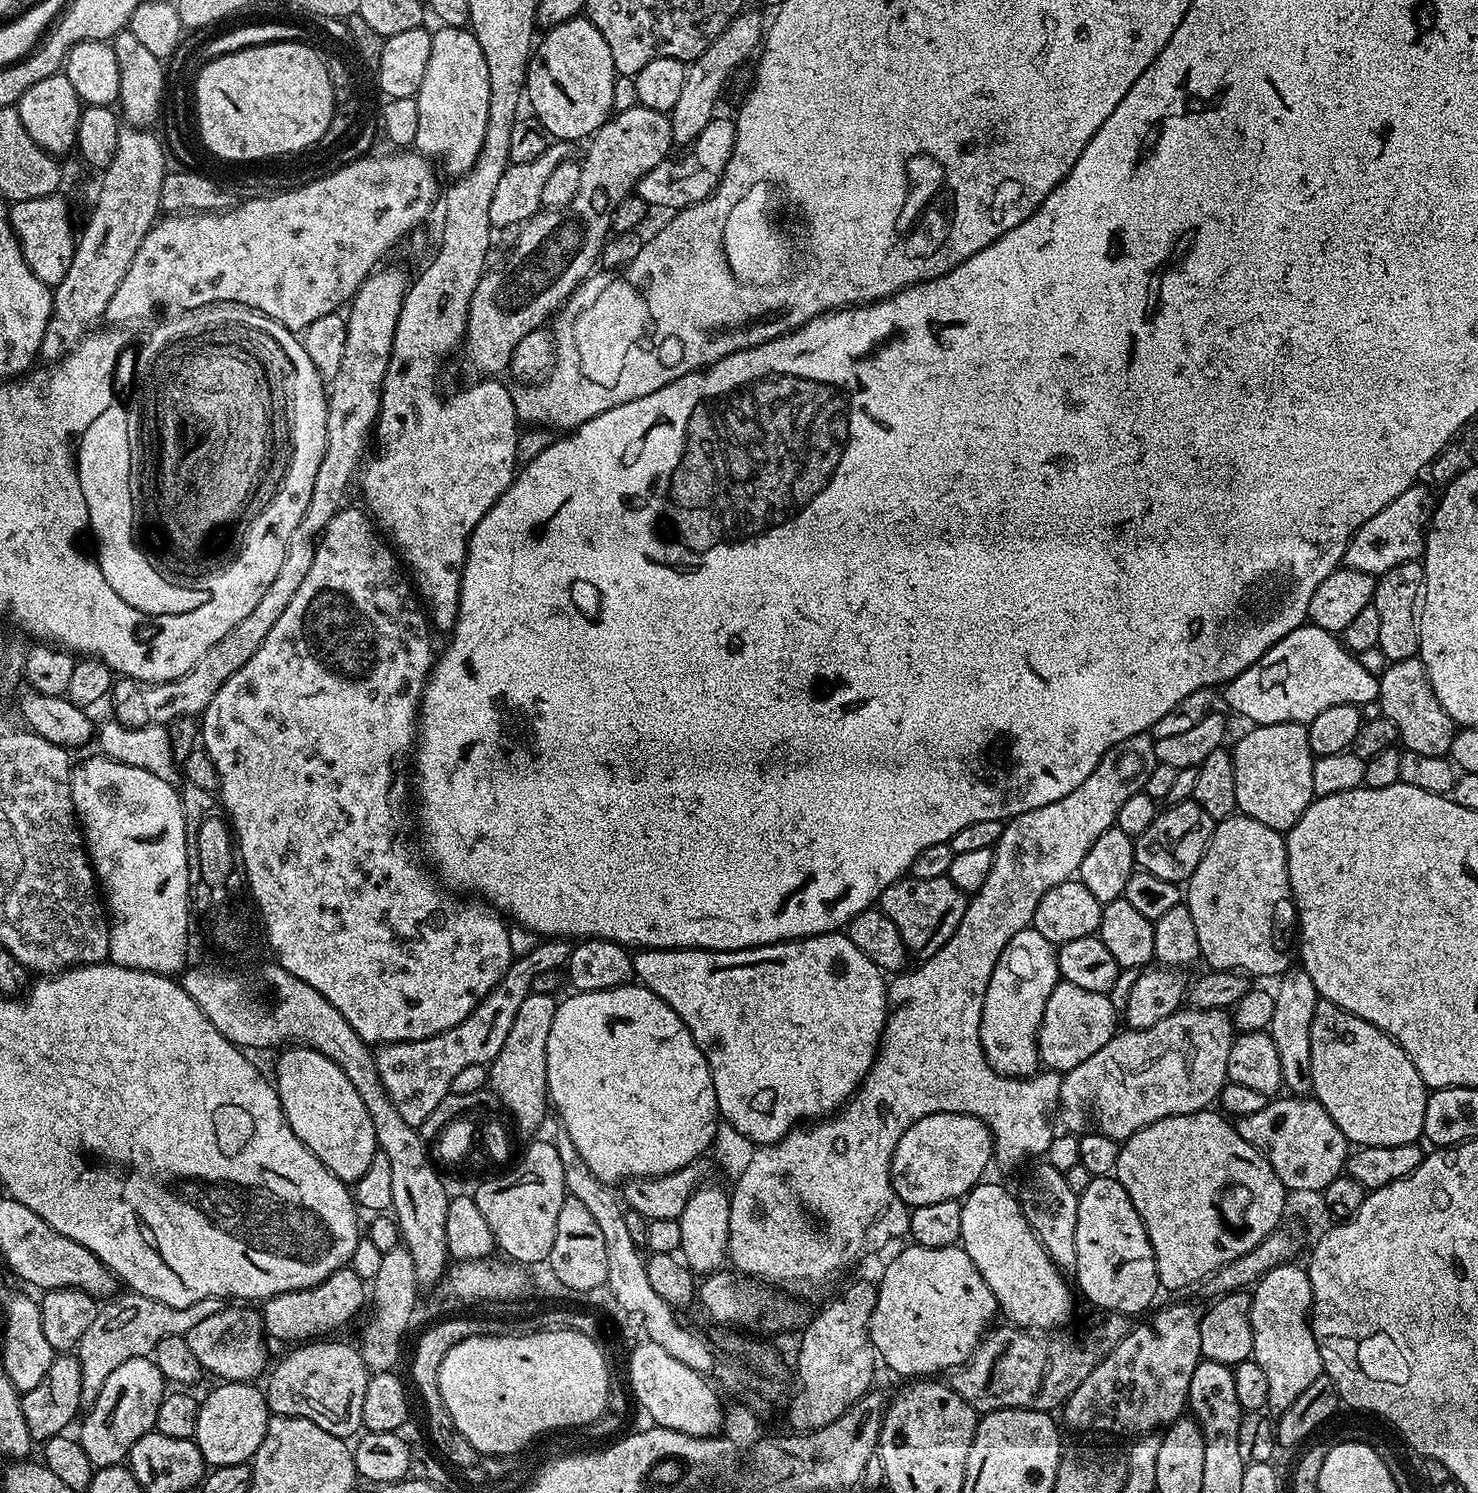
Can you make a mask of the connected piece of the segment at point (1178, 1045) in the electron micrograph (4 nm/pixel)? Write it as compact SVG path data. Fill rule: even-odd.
M1184 1006L1179 1012L1170 1014L1170 1018L1162 1018L1162 1022L1154 1022L1154 1026L1149 1028L1117 1031L1110 1042L1098 1050L1098 1054L1090 1054L1082 1066L1074 1066L1074 1070L1063 1073L1059 1111L1068 1127L1065 1129L1087 1129L1088 1119L1093 1116L1096 1119L1095 1131L1106 1134L1111 1140L1123 1142L1162 1118L1205 1111L1217 1103L1220 1091L1228 1080L1228 1059L1233 1039L1232 1017L1222 1008L1202 1010Z

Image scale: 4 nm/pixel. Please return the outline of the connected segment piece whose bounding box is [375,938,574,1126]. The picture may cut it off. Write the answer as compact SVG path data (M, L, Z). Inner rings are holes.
M548 938L537 942L530 954L513 959L498 986L494 986L494 990L490 990L484 1001L458 1026L425 1040L379 1045L375 1049L378 1078L382 1078L386 1094L390 1094L390 1102L398 1106L398 1114L417 1126L426 1122L426 1118L434 1114L438 1102L449 1096L454 1077L463 1068L491 1065L510 1035L510 1026L514 1026L518 1009L522 1002L526 1002L528 993L533 991L536 976L543 972L560 972L567 965L573 947L573 941L568 938Z

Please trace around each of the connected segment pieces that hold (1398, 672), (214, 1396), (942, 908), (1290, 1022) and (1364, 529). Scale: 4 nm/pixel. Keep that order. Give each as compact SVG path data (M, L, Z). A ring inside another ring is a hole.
M1413 658L1391 661L1387 667L1378 676L1378 707L1380 706L1379 711L1385 718L1394 722L1399 743L1410 752L1447 757L1452 751L1458 725L1452 721L1450 714L1446 714L1446 710L1442 710L1442 702L1438 702L1434 686L1430 686L1424 664L1418 658Z
M220 1382L217 1385L208 1397L200 1400L198 1426L194 1437L198 1450L202 1450L205 1465L212 1468L249 1463L262 1446L262 1438L270 1430L270 1413L265 1393L261 1389L259 1392L255 1388L257 1385L252 1382Z
M947 876L925 880L905 878L891 884L880 895L878 907L887 914L890 922L894 922L894 926L898 926L909 953L916 958L927 958L942 950L954 930L958 930L958 922L962 922L962 914L966 914L968 901L966 893Z
M1288 966L1279 973L1280 980L1274 987L1274 1018L1270 1018L1267 1033L1278 1049L1278 1063L1282 1065L1282 1085L1289 1088L1296 1098L1313 1095L1310 1070L1310 1026L1314 1022L1314 1010L1321 1000L1310 974L1302 966Z
M1424 482L1411 484L1409 488L1394 502L1387 504L1374 518L1370 518L1352 535L1348 548L1344 552L1343 567L1362 570L1374 577L1381 577L1394 566L1405 564L1411 560L1419 561L1424 554L1424 537L1432 513L1436 510L1437 497L1432 497L1430 489Z

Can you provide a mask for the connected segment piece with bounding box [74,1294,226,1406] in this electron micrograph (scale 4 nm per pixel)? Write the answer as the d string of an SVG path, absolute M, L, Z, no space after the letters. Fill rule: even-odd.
M135 1294L117 1295L109 1299L108 1304L97 1311L94 1322L86 1334L82 1334L80 1343L74 1349L74 1355L82 1366L82 1398L81 1405L90 1406L102 1394L102 1386L106 1386L106 1378L135 1356L151 1357L152 1352L162 1342L162 1338L171 1336L187 1336L202 1318L210 1318L210 1314L218 1314L226 1306L219 1296L211 1296L202 1302L194 1302L185 1308L166 1306L166 1302L158 1302L154 1298L137 1296Z

